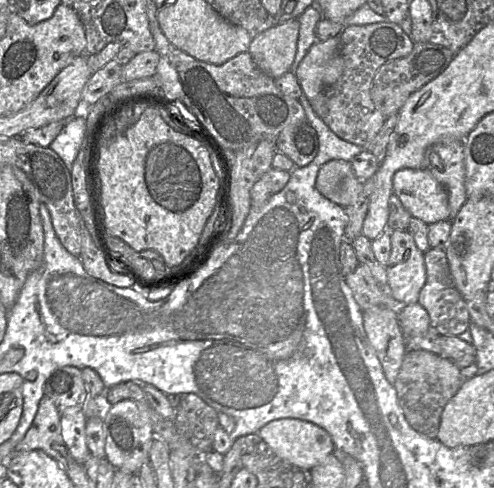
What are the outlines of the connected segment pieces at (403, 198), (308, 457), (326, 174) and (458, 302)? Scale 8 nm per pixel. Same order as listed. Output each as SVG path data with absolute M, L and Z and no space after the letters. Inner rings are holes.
M400 169L393 177L393 194L412 217L427 225L449 218L448 193L428 169Z
M293 418L274 420L260 428L257 434L279 457L306 470L311 470L322 463L335 450L335 445L327 431L304 420Z
M333 159L320 167L316 188L325 198L345 208L355 202L363 181L356 177L351 162Z
M431 248L424 253L426 281L420 291L418 303L430 317L430 326L440 335L458 336L469 329L470 315L461 293L455 286L445 250Z

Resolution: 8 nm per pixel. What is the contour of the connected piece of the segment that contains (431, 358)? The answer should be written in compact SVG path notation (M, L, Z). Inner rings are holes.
M427 350L407 351L394 387L409 425L422 436L436 438L445 406L461 386L476 375L477 370L476 363L459 368L453 361Z

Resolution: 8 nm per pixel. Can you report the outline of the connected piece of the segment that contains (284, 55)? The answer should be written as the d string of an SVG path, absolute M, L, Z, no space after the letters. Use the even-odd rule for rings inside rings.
M298 19L279 23L252 39L249 53L257 66L277 79L290 71L297 53Z

